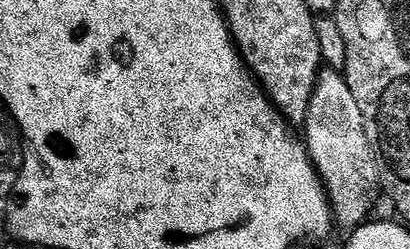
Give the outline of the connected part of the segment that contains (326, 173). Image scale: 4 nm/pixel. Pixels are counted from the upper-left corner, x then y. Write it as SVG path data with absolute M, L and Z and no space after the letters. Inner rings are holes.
M323 68L319 75L319 83L315 87L314 95L311 96L310 110L304 124L304 142L308 154L312 159L317 173L324 185L325 193L328 195L329 204L332 207L333 220L342 223L348 231L357 226L365 224L377 201L378 195L382 193L382 182L378 171L377 160L374 159L373 148L366 136L365 120L355 96L351 94L349 83L341 72L332 68Z

